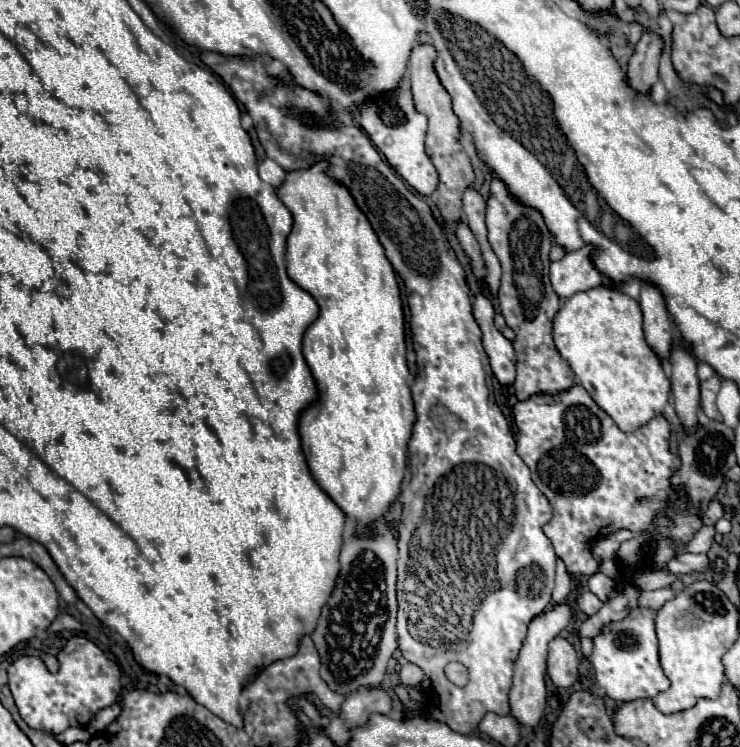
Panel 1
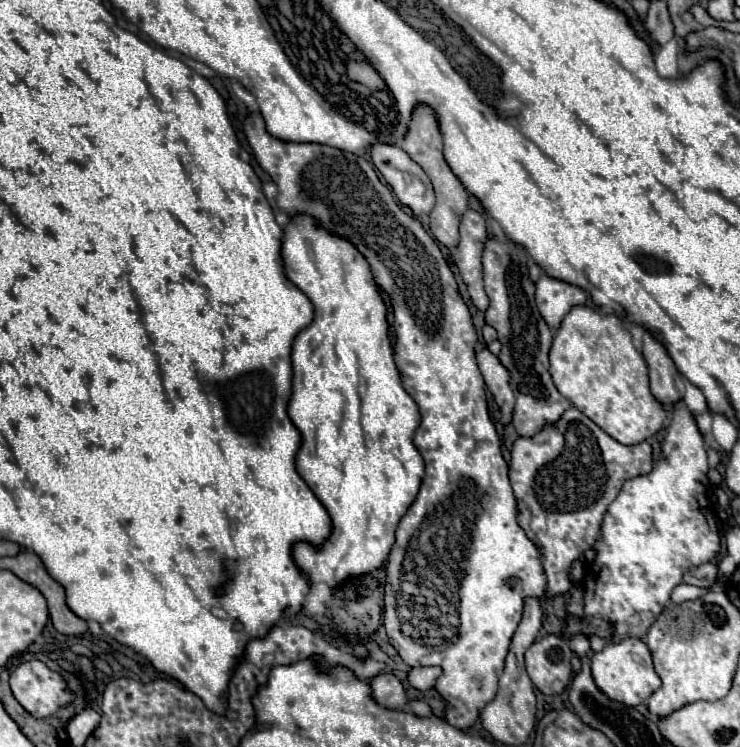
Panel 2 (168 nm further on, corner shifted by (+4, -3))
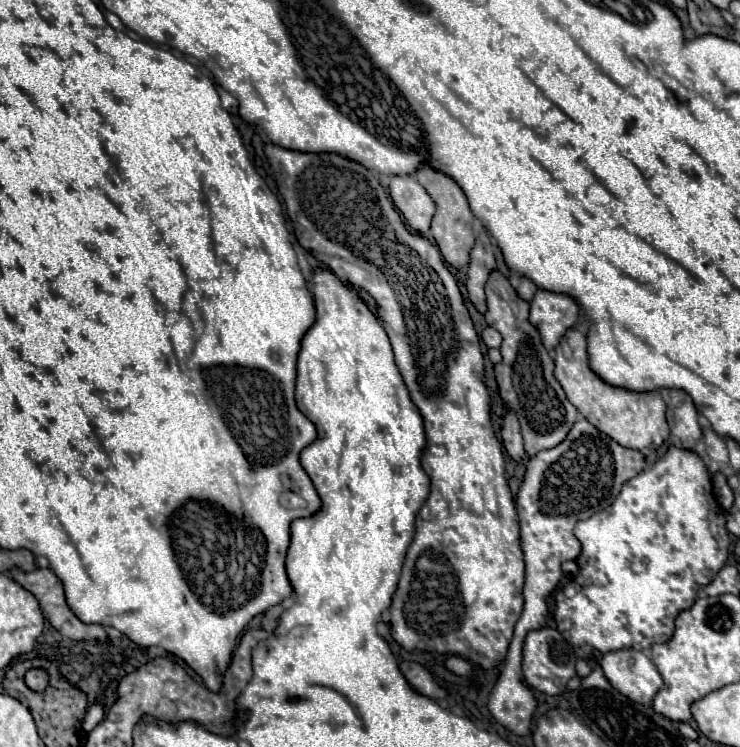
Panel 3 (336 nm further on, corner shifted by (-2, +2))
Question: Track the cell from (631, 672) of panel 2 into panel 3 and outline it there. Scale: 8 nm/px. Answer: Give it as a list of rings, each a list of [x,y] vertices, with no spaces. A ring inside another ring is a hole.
[[[622,649],[608,653],[602,657],[600,667],[610,685],[624,693],[630,701],[650,703],[664,687],[658,669],[642,651]]]

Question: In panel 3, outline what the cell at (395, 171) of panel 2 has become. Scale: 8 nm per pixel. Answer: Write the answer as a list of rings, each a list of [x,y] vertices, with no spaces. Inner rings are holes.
[[[390,177],[390,197],[410,229],[428,235],[434,215],[434,201],[414,177]]]

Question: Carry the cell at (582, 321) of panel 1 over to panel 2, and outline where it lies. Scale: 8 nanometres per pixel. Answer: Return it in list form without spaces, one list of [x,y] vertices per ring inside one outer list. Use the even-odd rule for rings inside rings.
[[[574,306],[554,334],[550,348],[550,376],[556,388],[596,422],[606,434],[622,444],[638,444],[656,434],[666,410],[650,392],[648,366],[634,348],[632,334],[616,314],[600,314],[590,306]]]

